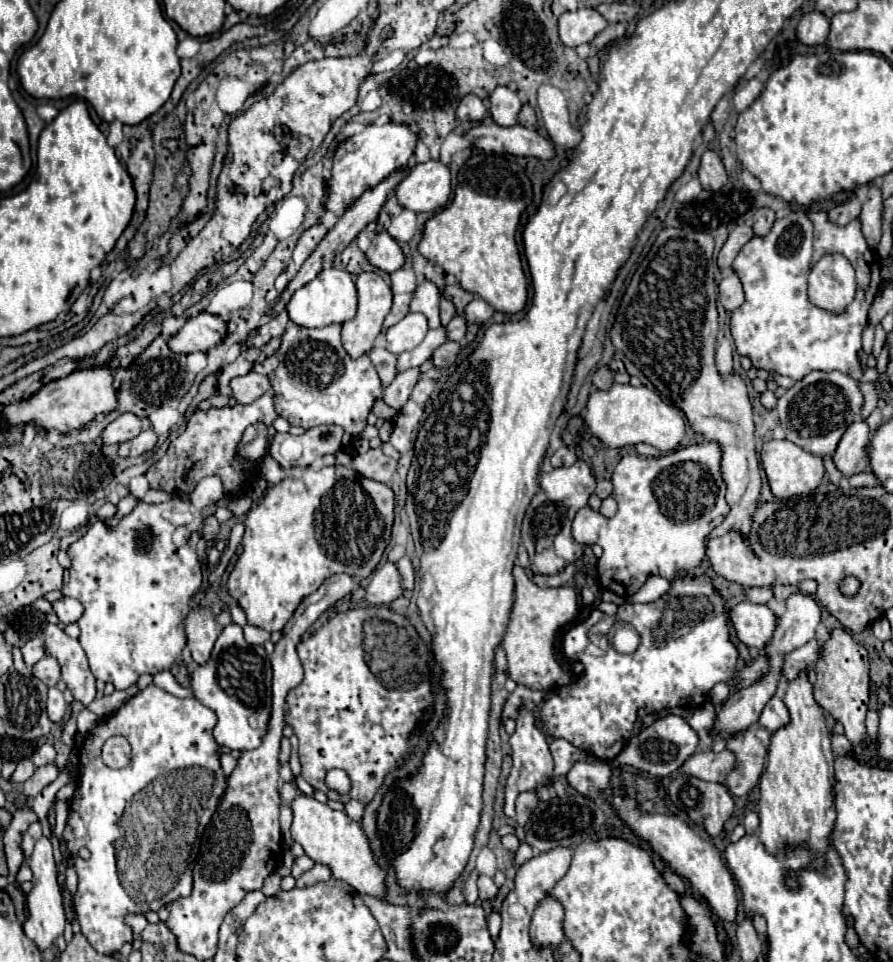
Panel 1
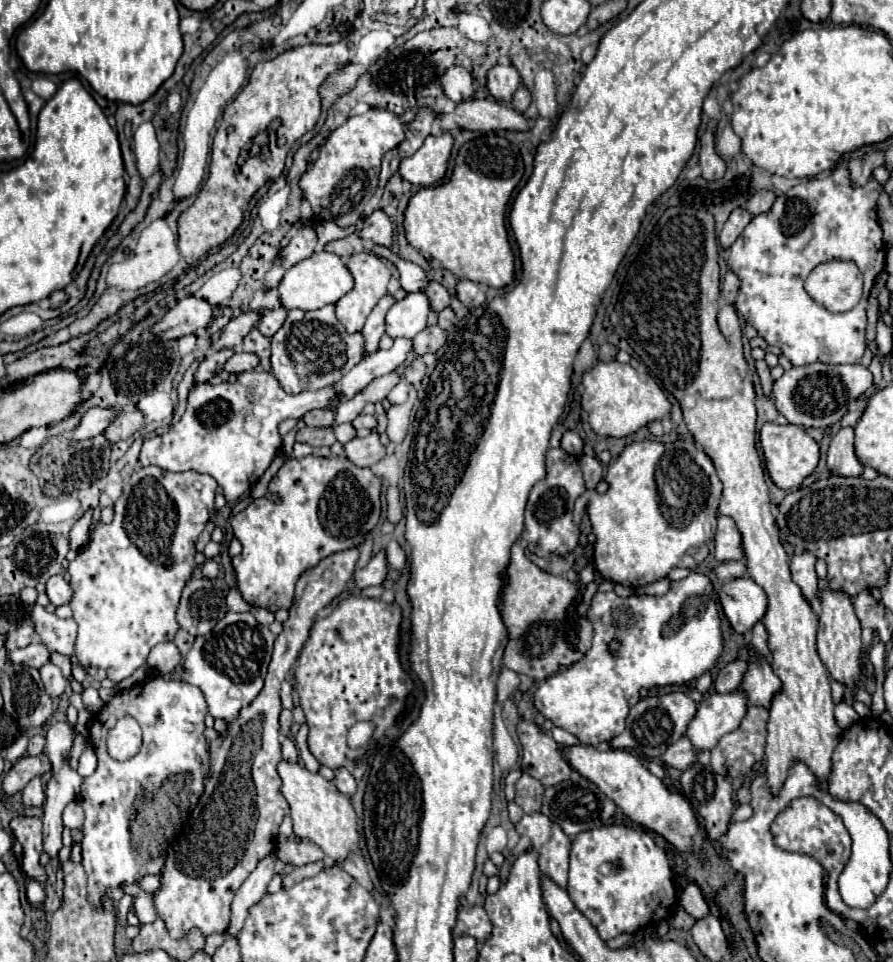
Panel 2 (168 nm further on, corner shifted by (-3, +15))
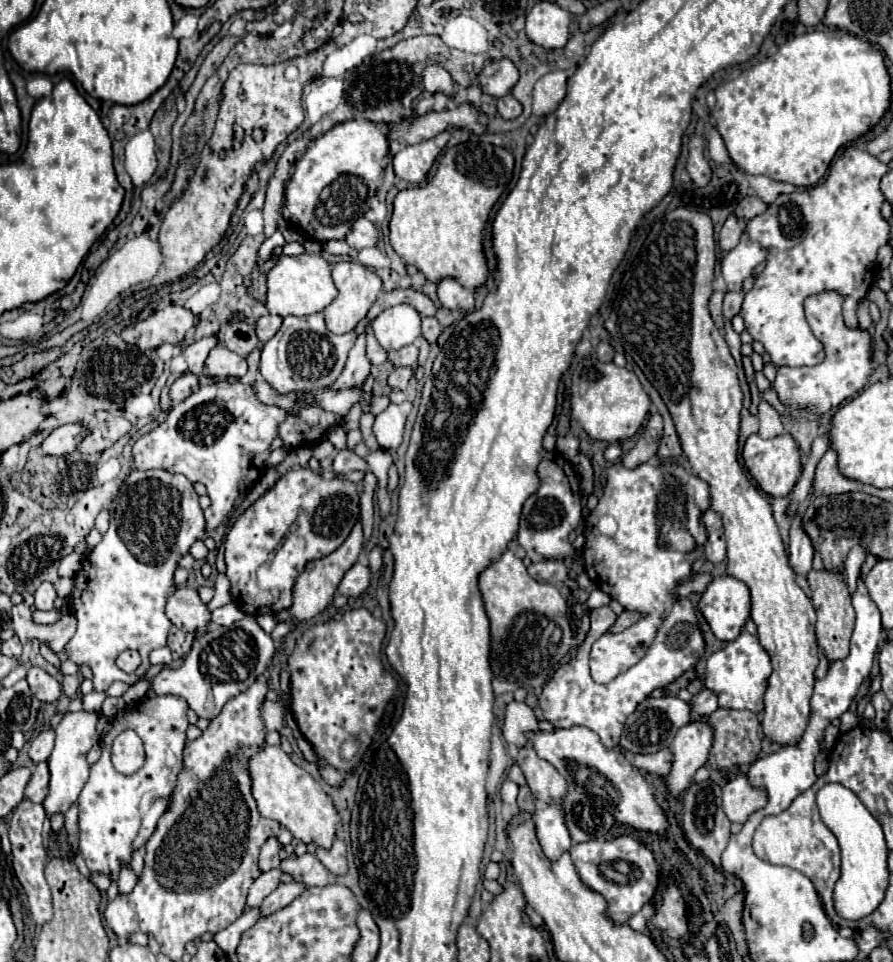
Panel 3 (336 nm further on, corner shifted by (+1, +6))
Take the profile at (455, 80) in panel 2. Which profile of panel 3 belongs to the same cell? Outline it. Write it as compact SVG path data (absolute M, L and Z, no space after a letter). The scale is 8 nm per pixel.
M429 65L425 67L425 73L421 73L423 79L423 89L425 93L445 93L445 95L453 95L453 79L451 75L441 67L441 65Z

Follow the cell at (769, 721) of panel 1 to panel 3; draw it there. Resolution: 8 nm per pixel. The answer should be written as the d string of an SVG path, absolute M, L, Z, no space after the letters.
M743 629L737 639L729 641L723 649L719 649L707 659L705 687L717 695L719 707L747 709L747 711L759 713L763 711L763 695L767 689L769 673L771 673L771 663L769 663L767 651L761 647L755 635Z

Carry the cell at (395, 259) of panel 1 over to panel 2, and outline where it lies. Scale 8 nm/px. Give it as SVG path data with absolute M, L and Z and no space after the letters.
M375 210L367 220L361 222L359 236L363 240L373 242L373 244L391 248L391 244L393 244L393 224L383 210Z

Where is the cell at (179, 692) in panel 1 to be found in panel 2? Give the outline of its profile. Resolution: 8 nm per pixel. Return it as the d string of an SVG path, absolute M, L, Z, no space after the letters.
M165 642L165 644L157 644L151 650L151 654L147 658L147 666L157 674L167 676L175 670L179 660L181 660L181 654L179 654L177 646L173 642Z

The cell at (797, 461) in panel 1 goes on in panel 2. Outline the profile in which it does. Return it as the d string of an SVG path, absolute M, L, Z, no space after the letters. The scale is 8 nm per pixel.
M765 424L761 428L761 436L759 438L761 438L761 448L763 448L767 472L769 472L771 480L775 482L775 486L779 486L783 490L801 486L801 482L819 464L819 444L801 426L793 426L793 424L785 424L785 426Z

